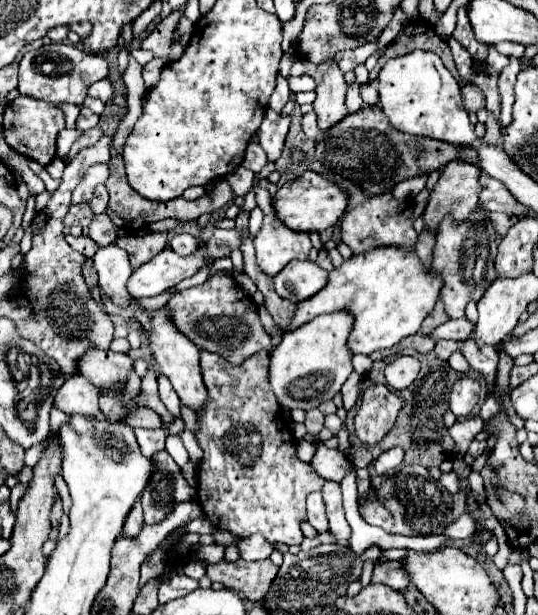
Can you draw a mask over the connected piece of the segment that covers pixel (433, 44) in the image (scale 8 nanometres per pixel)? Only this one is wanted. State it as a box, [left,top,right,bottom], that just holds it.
[369,20,461,82]

